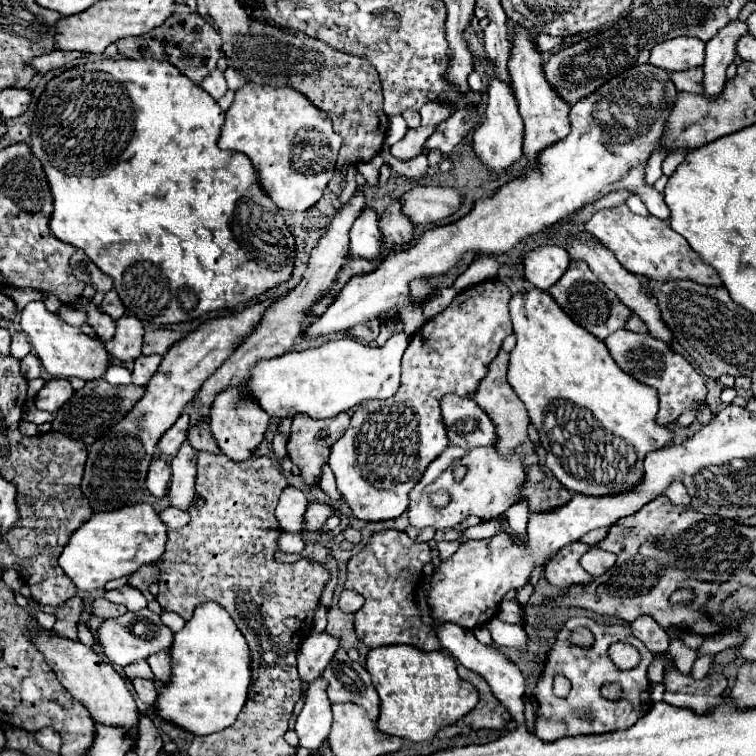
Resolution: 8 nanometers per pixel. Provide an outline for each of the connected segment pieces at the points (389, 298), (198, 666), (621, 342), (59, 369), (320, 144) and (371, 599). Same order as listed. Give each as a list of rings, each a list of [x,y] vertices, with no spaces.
[[[641,64],[623,72],[621,76],[615,76],[599,86],[593,94],[571,106],[571,132],[567,138],[543,148],[533,164],[527,164],[521,174],[511,176],[489,196],[479,198],[457,222],[423,230],[421,238],[417,238],[409,248],[385,252],[375,210],[363,210],[349,232],[351,242],[347,258],[363,258],[375,262],[377,268],[373,272],[353,276],[335,296],[329,308],[301,334],[301,338],[305,342],[317,342],[325,340],[327,336],[345,336],[353,326],[367,324],[385,316],[387,312],[395,312],[395,316],[405,322],[407,334],[415,334],[415,330],[423,326],[425,318],[423,302],[411,300],[411,280],[443,276],[449,270],[455,270],[467,252],[475,256],[501,256],[527,236],[549,228],[557,220],[619,188],[633,190],[643,198],[653,216],[667,220],[669,208],[663,200],[663,194],[651,186],[645,186],[643,174],[645,164],[663,134],[665,120],[673,110],[675,96],[675,84],[671,82],[669,74],[657,66]]]
[[[209,600],[195,608],[193,618],[175,634],[171,662],[173,676],[161,690],[155,712],[193,734],[211,734],[231,726],[251,686],[251,652],[243,634],[221,604]]]
[[[617,330],[615,334],[605,338],[605,344],[617,362],[617,366],[639,380],[641,384],[647,384],[659,392],[659,412],[657,412],[657,424],[659,426],[669,426],[675,422],[685,410],[689,410],[693,404],[697,404],[697,412],[703,412],[705,398],[707,398],[707,386],[703,376],[687,362],[681,354],[673,352],[667,342],[653,338],[651,334],[637,334],[631,330]]]
[[[35,300],[25,306],[25,312],[21,312],[21,330],[29,336],[43,368],[55,378],[77,376],[81,380],[99,380],[103,378],[103,370],[109,366],[109,354],[103,342],[93,340],[79,328],[67,324],[59,314],[49,312],[43,300]]]
[[[247,82],[235,92],[235,100],[227,110],[227,118],[219,136],[219,148],[243,152],[245,156],[249,156],[253,168],[257,170],[261,188],[277,204],[279,210],[303,212],[321,198],[329,178],[333,176],[333,168],[341,148],[341,136],[331,128],[331,120],[325,116],[327,114],[315,108],[307,100],[307,96],[293,88],[271,88]]]
[[[395,528],[375,532],[363,546],[361,554],[347,562],[345,588],[351,588],[365,598],[363,608],[355,614],[355,632],[369,648],[411,644],[425,652],[441,650],[439,640],[435,640],[435,630],[423,624],[423,614],[415,600],[415,590],[427,562],[431,562],[429,544],[417,542]]]

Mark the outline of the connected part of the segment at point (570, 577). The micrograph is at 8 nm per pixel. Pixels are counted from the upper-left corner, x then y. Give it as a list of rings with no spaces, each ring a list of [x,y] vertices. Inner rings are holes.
[[[573,542],[563,546],[545,566],[545,578],[559,588],[569,588],[571,584],[587,584],[591,582],[591,574],[587,574],[579,566],[579,558],[589,550],[583,542]]]

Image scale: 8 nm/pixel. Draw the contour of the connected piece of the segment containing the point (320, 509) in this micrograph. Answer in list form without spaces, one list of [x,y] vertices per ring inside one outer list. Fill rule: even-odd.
[[[313,500],[313,502],[309,502],[309,506],[307,506],[303,524],[305,524],[307,530],[319,530],[319,528],[325,524],[325,520],[327,520],[329,516],[339,516],[341,522],[347,524],[347,516],[339,514],[339,510],[337,510],[333,504],[325,504],[325,502]]]

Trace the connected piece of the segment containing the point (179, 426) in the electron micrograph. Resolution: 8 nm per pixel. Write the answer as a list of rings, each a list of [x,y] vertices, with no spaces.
[[[183,412],[177,418],[177,422],[159,438],[159,444],[157,444],[159,452],[165,456],[175,456],[177,450],[181,448],[183,440],[187,438],[187,430],[189,430],[189,414]]]

